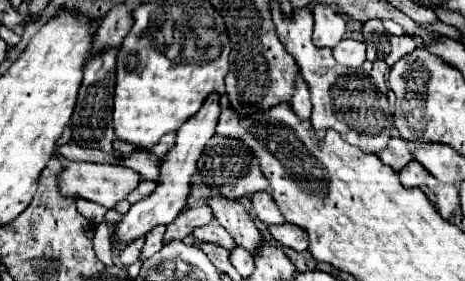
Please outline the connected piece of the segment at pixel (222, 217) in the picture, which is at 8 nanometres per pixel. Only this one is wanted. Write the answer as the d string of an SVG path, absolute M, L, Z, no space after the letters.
M208 196L206 204L210 204L218 224L222 224L230 236L236 240L238 246L246 248L248 252L256 254L256 250L262 246L264 238L258 232L252 216L234 200L228 200L224 196Z

